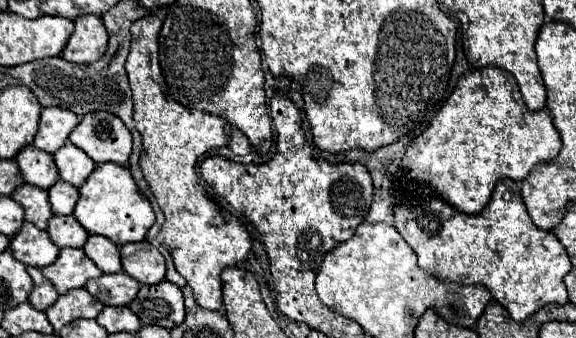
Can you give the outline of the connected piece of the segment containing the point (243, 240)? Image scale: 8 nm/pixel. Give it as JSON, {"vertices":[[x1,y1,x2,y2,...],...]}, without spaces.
{"vertices":[[145,16,131,26,131,50,125,62,125,70,133,90,135,128,143,138,141,170,165,214,165,222,157,234,157,240,171,248,171,258,177,272,191,286,195,300,201,308,217,312,221,310,221,272,227,266,237,266,247,260,251,252,251,240,239,219,205,196,197,178,197,158,209,150,217,150,229,144,231,126,225,118,193,112,183,104,177,104,169,92,161,86,159,48,157,36,161,22,155,16]]}

